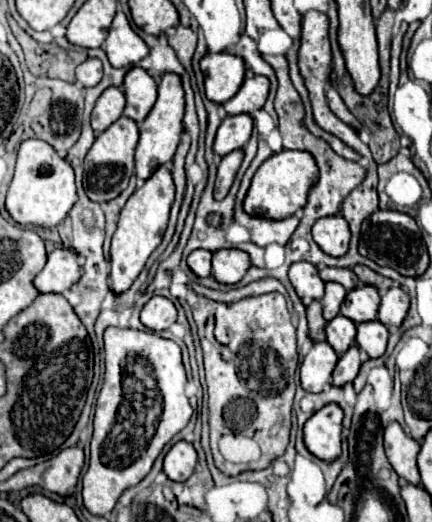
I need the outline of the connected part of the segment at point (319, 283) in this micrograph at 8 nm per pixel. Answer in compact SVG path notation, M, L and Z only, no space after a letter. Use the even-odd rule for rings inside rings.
M298 261L290 265L290 283L304 301L320 301L324 295L324 281L318 275L318 269L308 261Z

